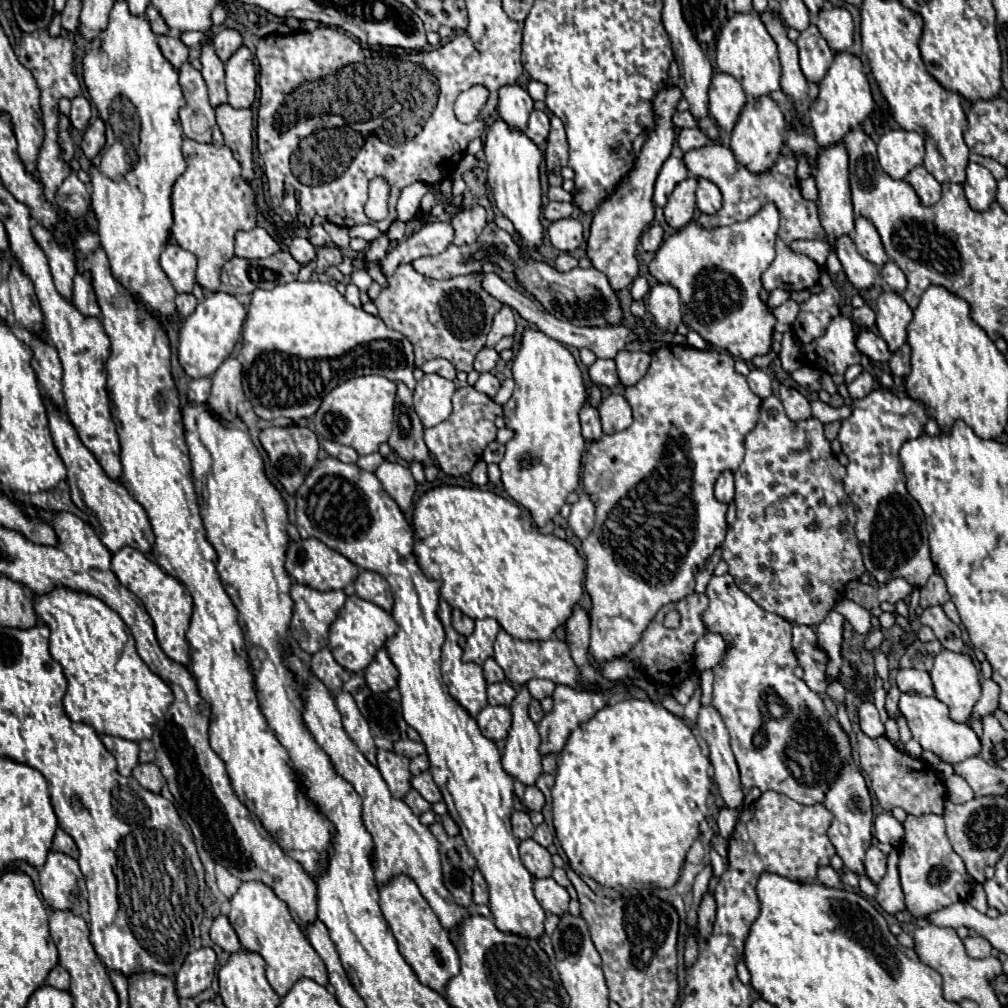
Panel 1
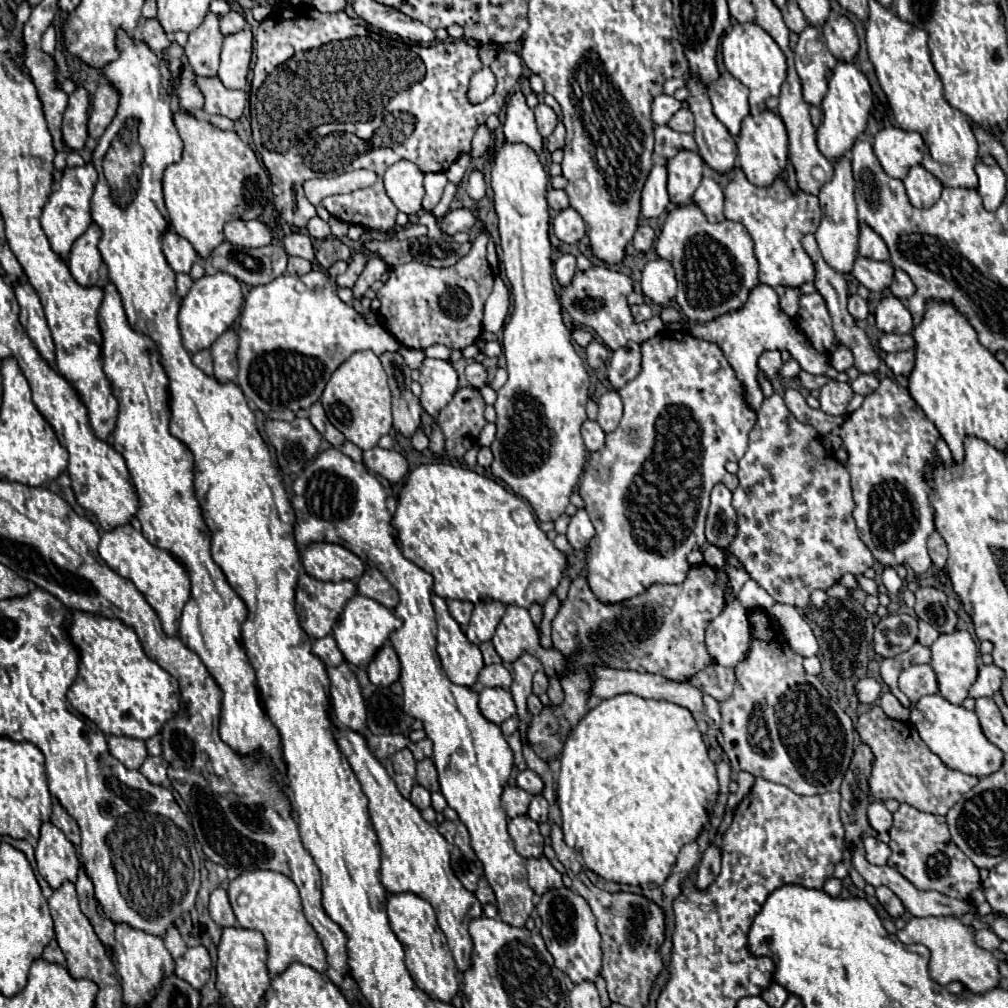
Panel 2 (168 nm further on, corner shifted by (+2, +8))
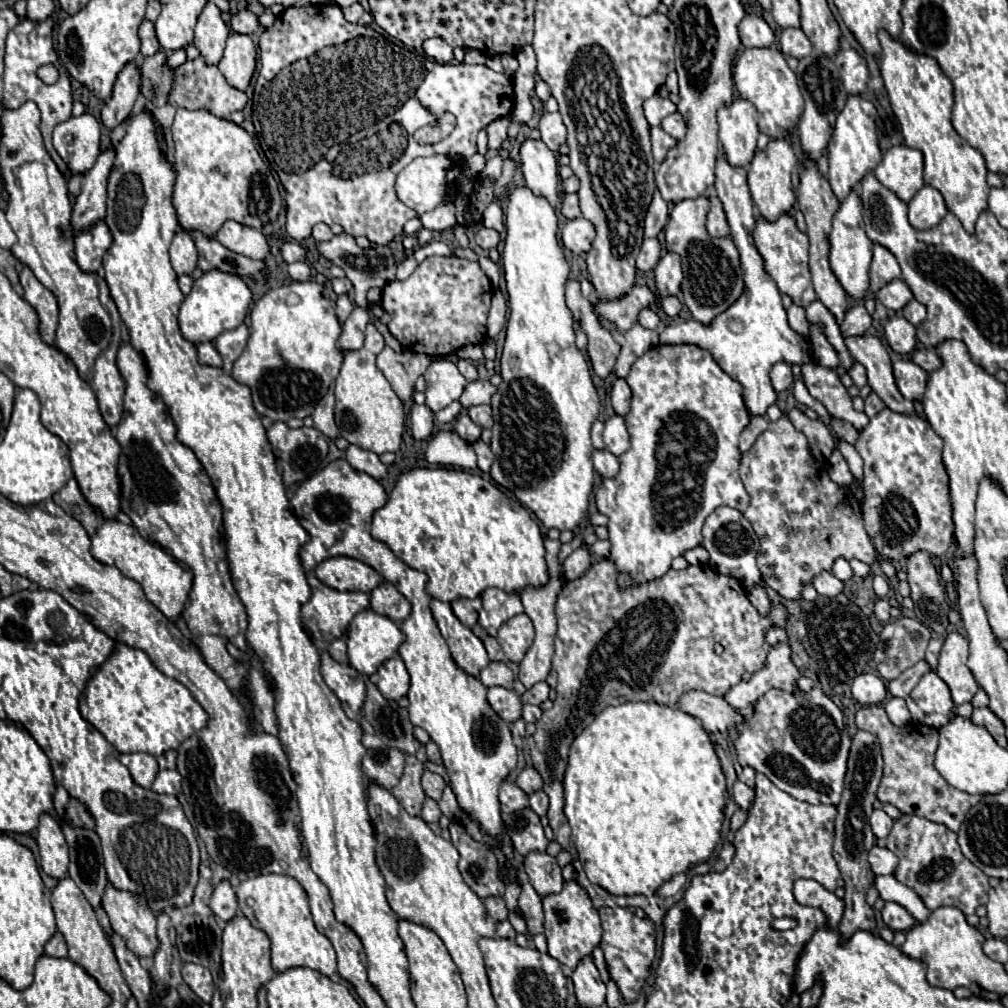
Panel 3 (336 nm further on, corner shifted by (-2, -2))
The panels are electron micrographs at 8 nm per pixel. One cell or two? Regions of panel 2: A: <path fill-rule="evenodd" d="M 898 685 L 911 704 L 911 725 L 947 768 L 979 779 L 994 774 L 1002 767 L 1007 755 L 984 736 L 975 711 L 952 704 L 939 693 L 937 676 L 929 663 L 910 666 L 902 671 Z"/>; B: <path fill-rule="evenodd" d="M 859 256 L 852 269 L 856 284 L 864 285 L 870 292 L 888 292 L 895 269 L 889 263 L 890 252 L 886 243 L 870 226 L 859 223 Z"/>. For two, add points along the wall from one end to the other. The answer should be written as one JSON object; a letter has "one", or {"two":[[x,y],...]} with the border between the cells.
{"A":{"two":[[938,693],[926,694],[911,705]]},"B":{"two":[[859,256],[874,259],[888,261]]}}

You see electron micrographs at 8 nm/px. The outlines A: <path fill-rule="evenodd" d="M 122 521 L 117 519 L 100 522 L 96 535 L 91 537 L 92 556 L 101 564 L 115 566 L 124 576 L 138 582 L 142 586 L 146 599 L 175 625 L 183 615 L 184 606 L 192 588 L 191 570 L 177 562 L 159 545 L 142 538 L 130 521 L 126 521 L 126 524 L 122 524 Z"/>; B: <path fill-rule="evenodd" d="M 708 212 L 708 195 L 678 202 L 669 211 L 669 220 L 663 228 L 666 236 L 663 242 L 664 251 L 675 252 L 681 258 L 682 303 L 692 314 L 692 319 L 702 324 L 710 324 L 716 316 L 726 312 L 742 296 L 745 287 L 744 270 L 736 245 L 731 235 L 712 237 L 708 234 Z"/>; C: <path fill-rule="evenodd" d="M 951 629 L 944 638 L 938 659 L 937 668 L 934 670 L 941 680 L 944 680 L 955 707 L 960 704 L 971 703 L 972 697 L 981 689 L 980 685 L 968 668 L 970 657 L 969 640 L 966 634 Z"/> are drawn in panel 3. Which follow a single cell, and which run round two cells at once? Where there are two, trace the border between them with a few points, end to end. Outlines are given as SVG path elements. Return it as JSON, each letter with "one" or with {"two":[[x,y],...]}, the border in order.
{"A":"one","B":"one","C":"one"}

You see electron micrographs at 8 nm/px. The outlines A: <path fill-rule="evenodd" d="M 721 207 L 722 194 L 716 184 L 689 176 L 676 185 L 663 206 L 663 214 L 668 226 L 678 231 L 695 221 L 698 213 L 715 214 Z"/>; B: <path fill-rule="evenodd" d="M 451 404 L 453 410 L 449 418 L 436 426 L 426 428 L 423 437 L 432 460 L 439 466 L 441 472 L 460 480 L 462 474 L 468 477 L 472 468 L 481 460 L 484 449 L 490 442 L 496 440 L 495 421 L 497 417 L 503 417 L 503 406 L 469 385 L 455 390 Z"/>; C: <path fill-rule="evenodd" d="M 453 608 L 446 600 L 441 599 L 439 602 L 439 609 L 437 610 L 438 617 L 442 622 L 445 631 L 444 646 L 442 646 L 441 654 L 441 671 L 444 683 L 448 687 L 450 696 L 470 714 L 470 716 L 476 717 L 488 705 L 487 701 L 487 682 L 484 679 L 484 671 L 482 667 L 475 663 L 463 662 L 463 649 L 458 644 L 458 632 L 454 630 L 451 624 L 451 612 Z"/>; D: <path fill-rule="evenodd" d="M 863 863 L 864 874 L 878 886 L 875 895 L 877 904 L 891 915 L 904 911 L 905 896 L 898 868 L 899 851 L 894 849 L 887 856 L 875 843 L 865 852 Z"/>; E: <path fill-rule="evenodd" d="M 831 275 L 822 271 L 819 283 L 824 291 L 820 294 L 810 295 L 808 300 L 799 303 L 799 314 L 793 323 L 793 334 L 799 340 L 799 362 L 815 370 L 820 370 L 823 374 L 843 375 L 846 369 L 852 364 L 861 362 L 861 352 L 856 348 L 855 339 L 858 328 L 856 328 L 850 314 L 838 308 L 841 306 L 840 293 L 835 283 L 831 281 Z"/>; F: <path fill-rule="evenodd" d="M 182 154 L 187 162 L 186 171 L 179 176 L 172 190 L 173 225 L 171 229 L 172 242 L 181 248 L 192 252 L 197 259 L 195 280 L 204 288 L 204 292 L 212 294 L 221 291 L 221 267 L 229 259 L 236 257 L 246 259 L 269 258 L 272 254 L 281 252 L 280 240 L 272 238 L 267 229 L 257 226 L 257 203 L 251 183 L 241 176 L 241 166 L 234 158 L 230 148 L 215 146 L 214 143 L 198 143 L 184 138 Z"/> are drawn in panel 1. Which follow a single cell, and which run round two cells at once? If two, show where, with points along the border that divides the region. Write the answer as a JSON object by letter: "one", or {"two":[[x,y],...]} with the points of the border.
{"A":{"two":[[697,178],[694,195],[698,212]]},"B":"one","C":"one","D":{"two":[[887,856],[885,874],[877,884]]},"E":{"two":[[842,311],[838,312],[830,320],[824,331],[817,337],[801,343]]},"F":{"two":[[256,225],[250,229],[241,230],[235,235],[235,254]]}}

